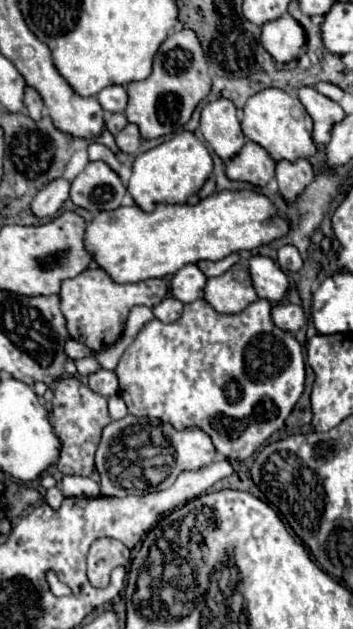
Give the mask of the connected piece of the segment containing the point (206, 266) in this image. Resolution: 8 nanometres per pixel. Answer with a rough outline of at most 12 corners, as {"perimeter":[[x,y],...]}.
{"perimeter":[[239,255],[221,261],[199,261],[207,277],[223,275],[231,265],[239,261]]}

